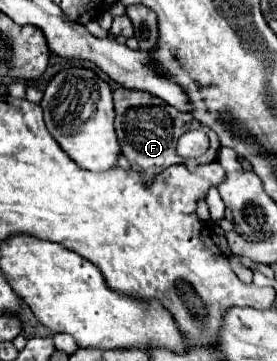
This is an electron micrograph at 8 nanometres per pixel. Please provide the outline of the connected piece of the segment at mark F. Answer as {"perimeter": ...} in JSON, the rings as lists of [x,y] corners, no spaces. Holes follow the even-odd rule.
{"perimeter":[[[115,89],[113,91],[113,105],[115,105],[115,129],[117,129],[117,137],[119,137],[119,143],[121,143],[121,151],[123,155],[127,157],[127,161],[131,163],[133,171],[139,171],[143,173],[143,179],[145,183],[151,183],[153,177],[171,167],[171,165],[181,165],[181,163],[187,163],[189,169],[195,169],[199,167],[201,163],[207,165],[207,163],[213,163],[215,157],[217,157],[217,151],[221,147],[219,143],[219,137],[205,125],[201,125],[191,113],[181,113],[177,111],[175,107],[169,107],[163,99],[157,99],[149,93],[143,93],[143,91],[129,91],[129,89]],[[191,129],[201,129],[209,135],[211,139],[211,147],[205,155],[201,155],[201,159],[197,159],[197,165],[193,165],[191,161],[187,159],[181,159],[177,157],[175,153],[175,145],[179,141],[179,137]]]}

